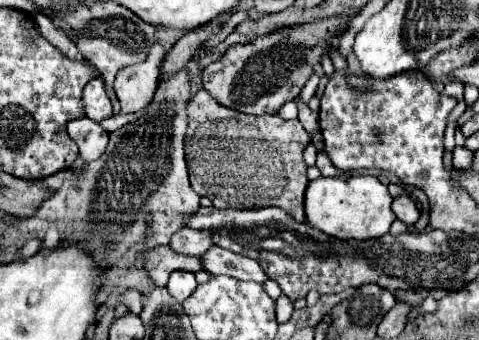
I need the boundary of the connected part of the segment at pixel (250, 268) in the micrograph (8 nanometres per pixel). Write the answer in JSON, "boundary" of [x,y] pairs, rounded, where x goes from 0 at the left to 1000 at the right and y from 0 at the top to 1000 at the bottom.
{"boundary":[[[443,724],[443,735],[434,735],[434,747],[422,753],[422,771],[426,771],[426,794],[447,812],[463,806],[463,812],[484,812],[493,824],[526,824],[543,835],[559,824],[551,794],[526,759],[489,747],[455,724]]]}

